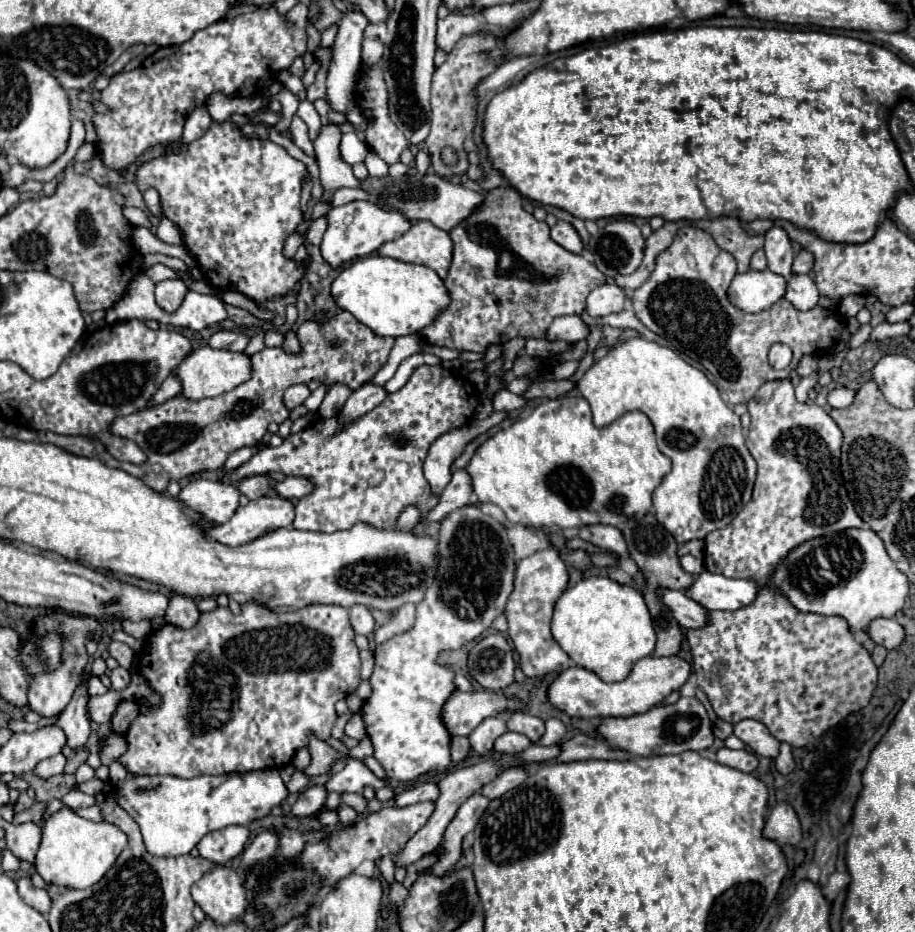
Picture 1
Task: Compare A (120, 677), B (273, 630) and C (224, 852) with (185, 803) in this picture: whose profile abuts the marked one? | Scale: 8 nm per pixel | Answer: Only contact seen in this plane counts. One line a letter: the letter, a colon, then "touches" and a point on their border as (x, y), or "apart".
A: apart
B: touches (203, 774)
C: touches (219, 829)

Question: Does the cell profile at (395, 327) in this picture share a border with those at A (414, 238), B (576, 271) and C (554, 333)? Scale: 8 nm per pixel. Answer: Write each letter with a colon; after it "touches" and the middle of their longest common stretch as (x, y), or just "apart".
A: touches (413, 263)
B: touches (444, 308)
C: apart

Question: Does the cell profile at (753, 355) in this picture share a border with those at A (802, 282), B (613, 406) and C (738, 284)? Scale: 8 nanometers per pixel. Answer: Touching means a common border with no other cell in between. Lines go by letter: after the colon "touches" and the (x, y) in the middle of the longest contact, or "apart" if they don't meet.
A: touches (795, 307)
B: touches (721, 395)
C: touches (739, 307)

